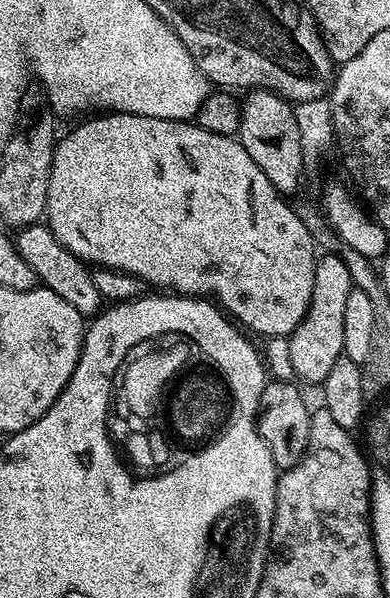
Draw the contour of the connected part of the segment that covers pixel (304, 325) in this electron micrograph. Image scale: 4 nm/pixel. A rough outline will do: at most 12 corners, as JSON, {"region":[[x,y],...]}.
{"region":[[321,254],[306,317],[286,339],[297,380],[322,385],[342,345],[353,286]]}

